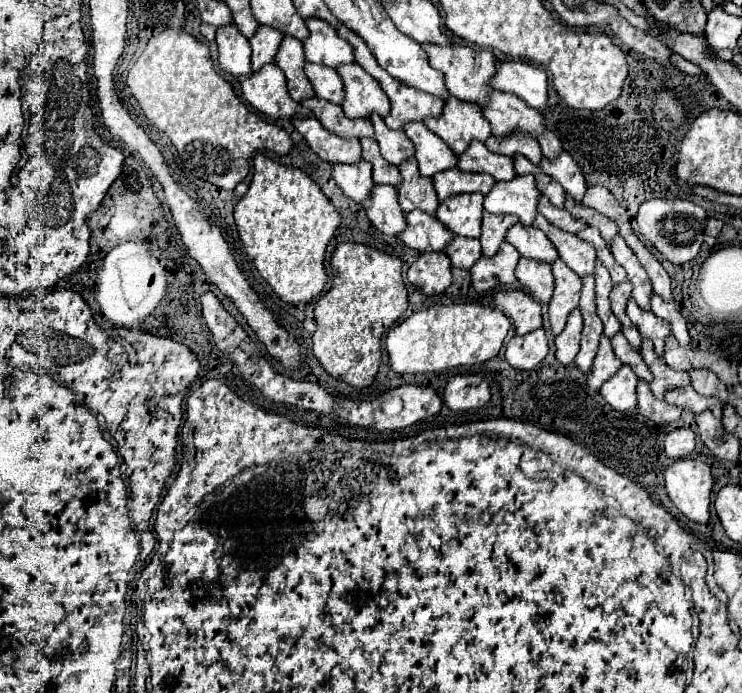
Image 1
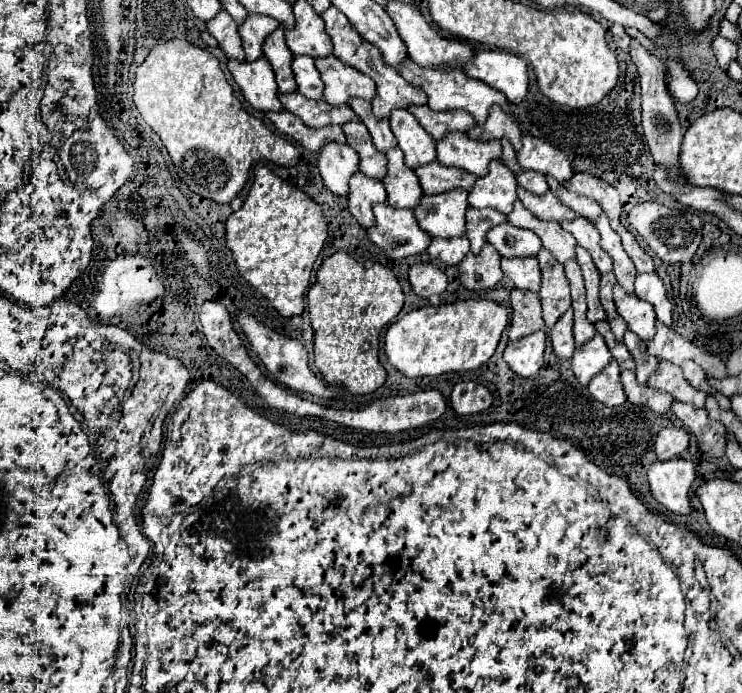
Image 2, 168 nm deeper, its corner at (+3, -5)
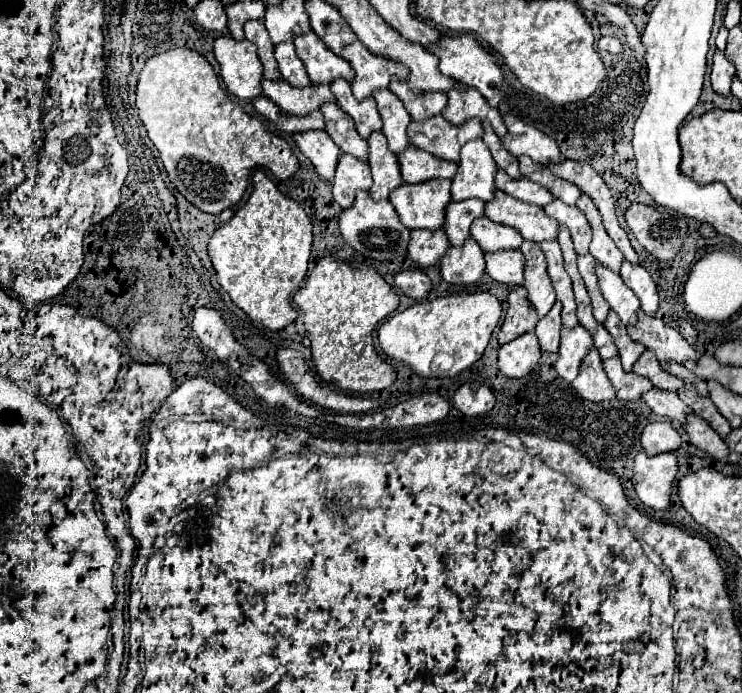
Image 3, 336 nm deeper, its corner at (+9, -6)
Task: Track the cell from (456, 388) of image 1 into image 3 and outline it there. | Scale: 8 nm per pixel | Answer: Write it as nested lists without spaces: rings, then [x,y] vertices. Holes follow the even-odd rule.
[[[463,383],[455,395],[453,395],[453,405],[463,413],[463,415],[485,415],[495,407],[495,395],[487,385],[469,385]]]

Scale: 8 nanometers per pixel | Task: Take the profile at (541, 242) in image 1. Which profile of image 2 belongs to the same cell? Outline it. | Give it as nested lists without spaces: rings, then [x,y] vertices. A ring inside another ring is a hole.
[[[499,224],[487,232],[489,244],[495,246],[495,250],[505,258],[519,258],[519,256],[537,256],[541,246],[539,236],[535,232],[517,228],[511,224]]]

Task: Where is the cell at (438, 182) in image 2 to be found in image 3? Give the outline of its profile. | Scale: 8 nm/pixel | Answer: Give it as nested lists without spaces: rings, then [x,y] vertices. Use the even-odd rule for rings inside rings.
[[[409,145],[409,149],[401,151],[401,155],[397,155],[397,161],[401,169],[401,179],[405,183],[421,183],[435,177],[453,179],[457,171],[457,165],[453,161],[433,157],[431,153],[425,153],[415,145]]]

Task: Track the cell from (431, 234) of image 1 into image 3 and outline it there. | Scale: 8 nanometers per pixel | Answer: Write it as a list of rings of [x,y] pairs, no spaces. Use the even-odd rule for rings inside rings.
[[[357,191],[355,203],[349,209],[343,209],[339,215],[339,231],[343,239],[361,255],[387,261],[407,253],[409,243],[409,229],[401,225],[397,213],[389,201],[373,201],[367,191]]]

